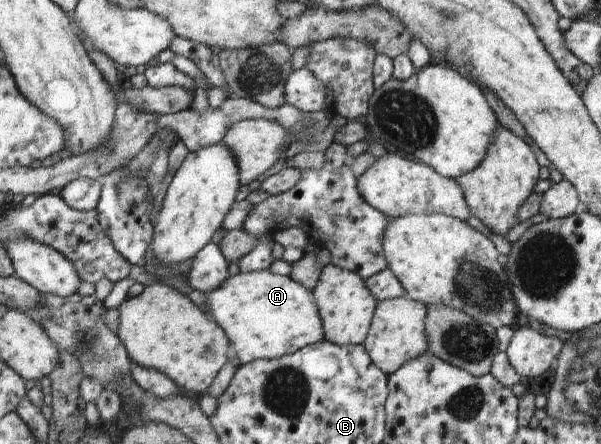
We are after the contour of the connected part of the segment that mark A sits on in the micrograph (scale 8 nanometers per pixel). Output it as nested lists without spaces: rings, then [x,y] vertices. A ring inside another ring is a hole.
[[[268,269],[229,276],[215,291],[207,294],[214,320],[222,325],[234,345],[241,364],[256,359],[277,359],[325,340],[324,321],[317,309],[313,291],[289,276]]]

